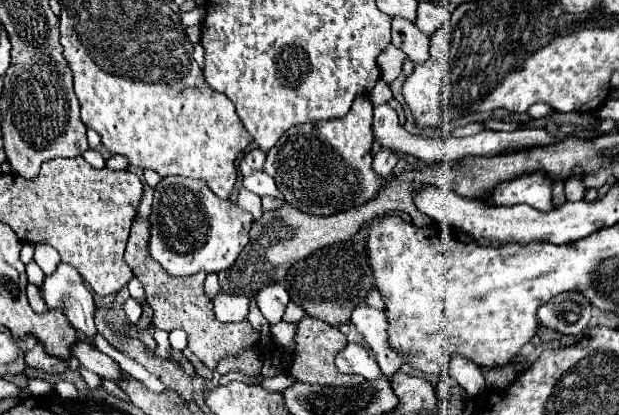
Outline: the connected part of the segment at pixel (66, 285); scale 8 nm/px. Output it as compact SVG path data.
M59 263L57 269L43 281L43 299L49 309L59 309L75 329L81 329L89 337L97 333L93 323L93 297L85 289L85 283L75 267Z

